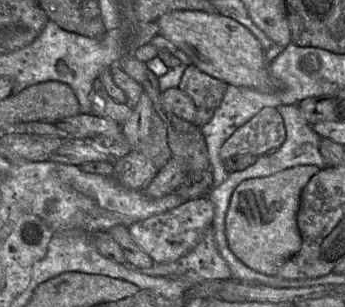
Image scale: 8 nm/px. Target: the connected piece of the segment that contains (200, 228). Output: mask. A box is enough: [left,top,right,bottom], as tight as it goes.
[129,197,213,264]

